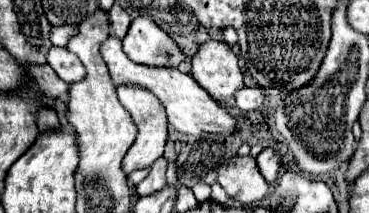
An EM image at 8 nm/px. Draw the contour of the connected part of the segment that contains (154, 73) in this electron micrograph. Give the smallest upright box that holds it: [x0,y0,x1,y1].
[102,35,238,135]

